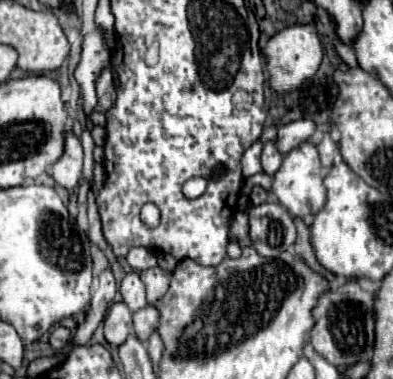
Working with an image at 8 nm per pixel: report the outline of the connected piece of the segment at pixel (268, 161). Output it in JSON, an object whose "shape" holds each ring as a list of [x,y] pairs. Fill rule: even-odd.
{"shape":[[[267,142],[265,148],[263,148],[263,154],[261,154],[261,164],[263,164],[263,172],[269,174],[269,176],[275,176],[275,172],[279,170],[283,162],[283,156],[277,152],[275,144],[273,142]]]}

